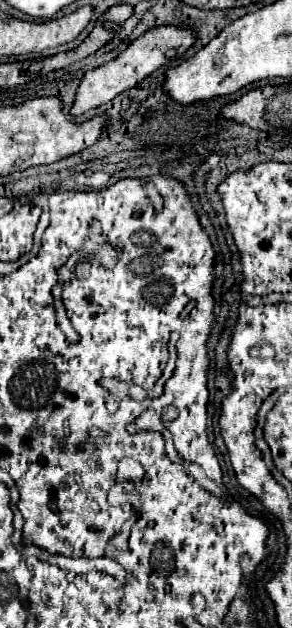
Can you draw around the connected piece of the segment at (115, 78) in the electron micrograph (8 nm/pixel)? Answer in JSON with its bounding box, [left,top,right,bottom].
[72,25,196,115]

